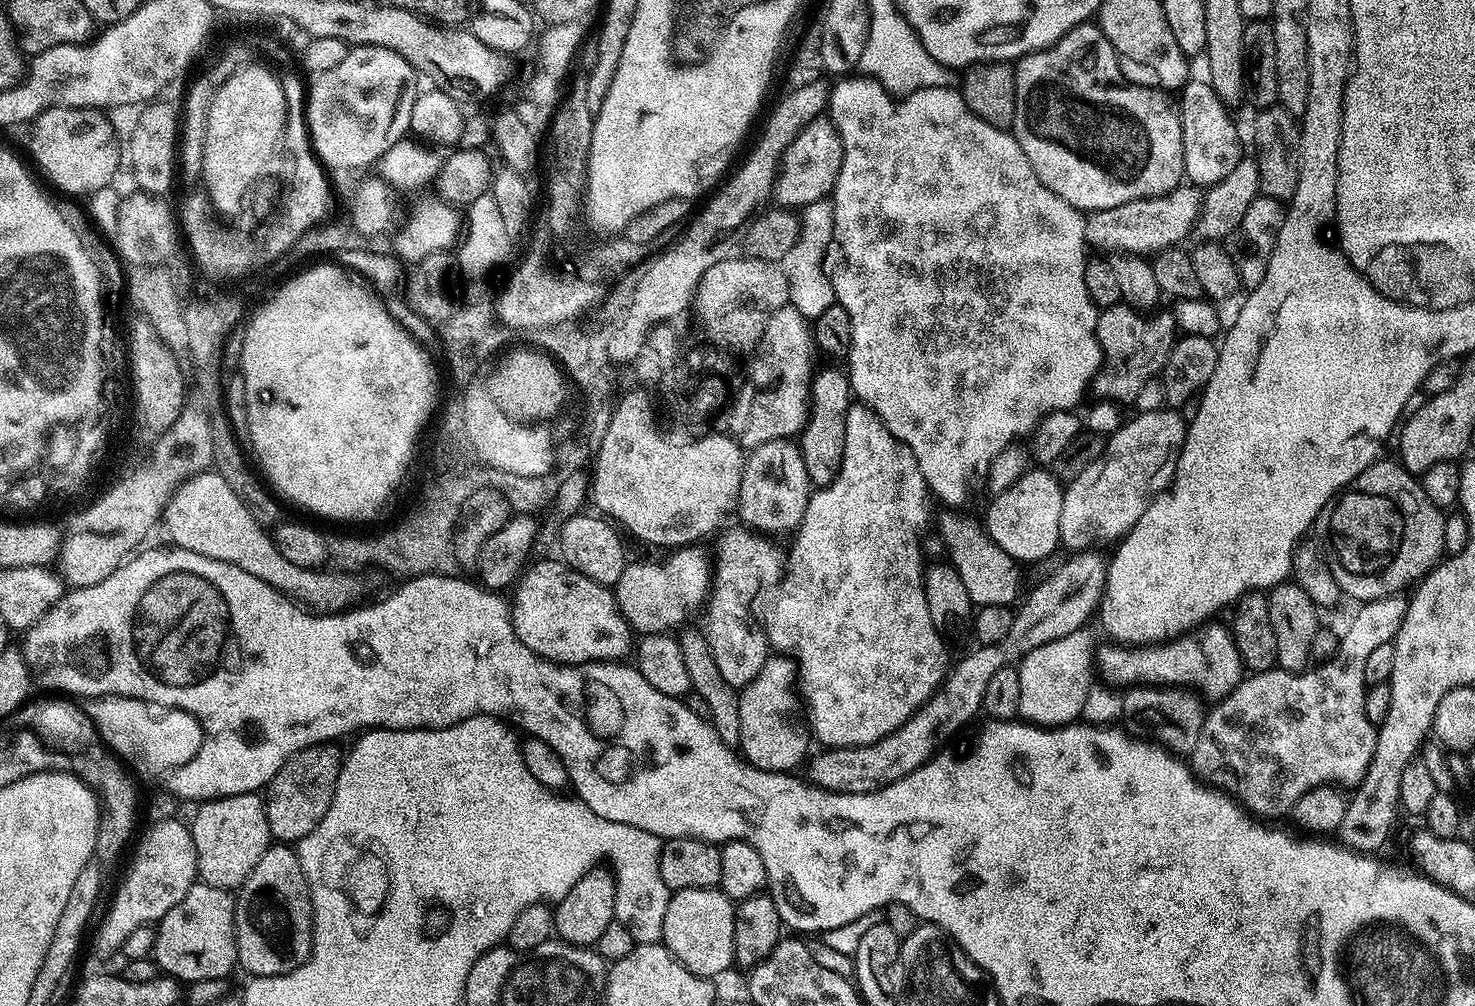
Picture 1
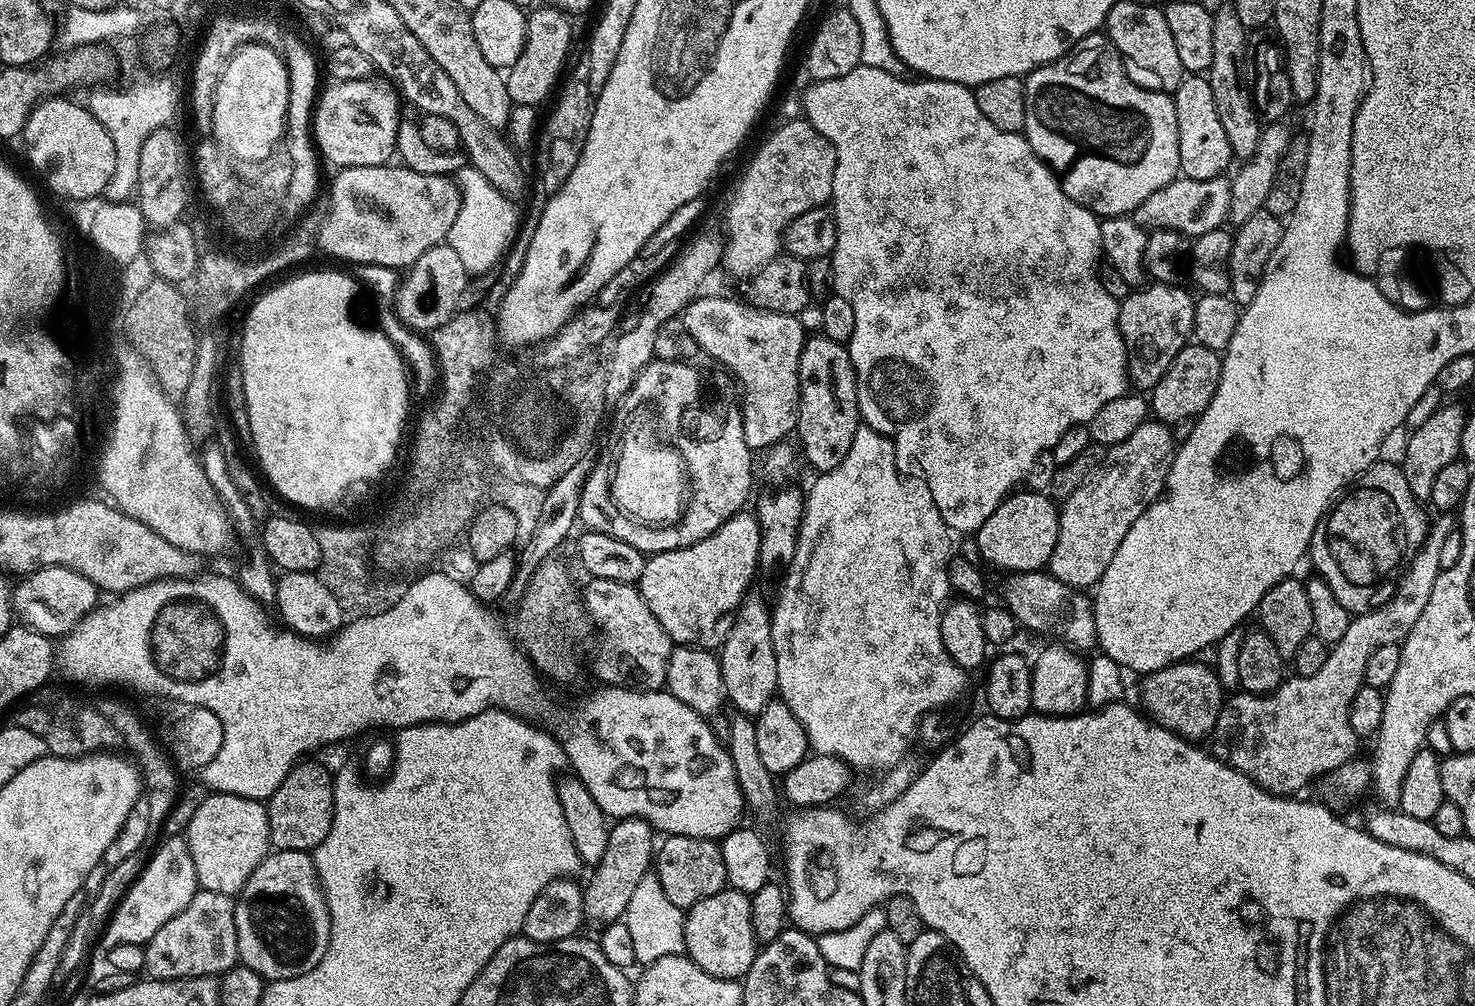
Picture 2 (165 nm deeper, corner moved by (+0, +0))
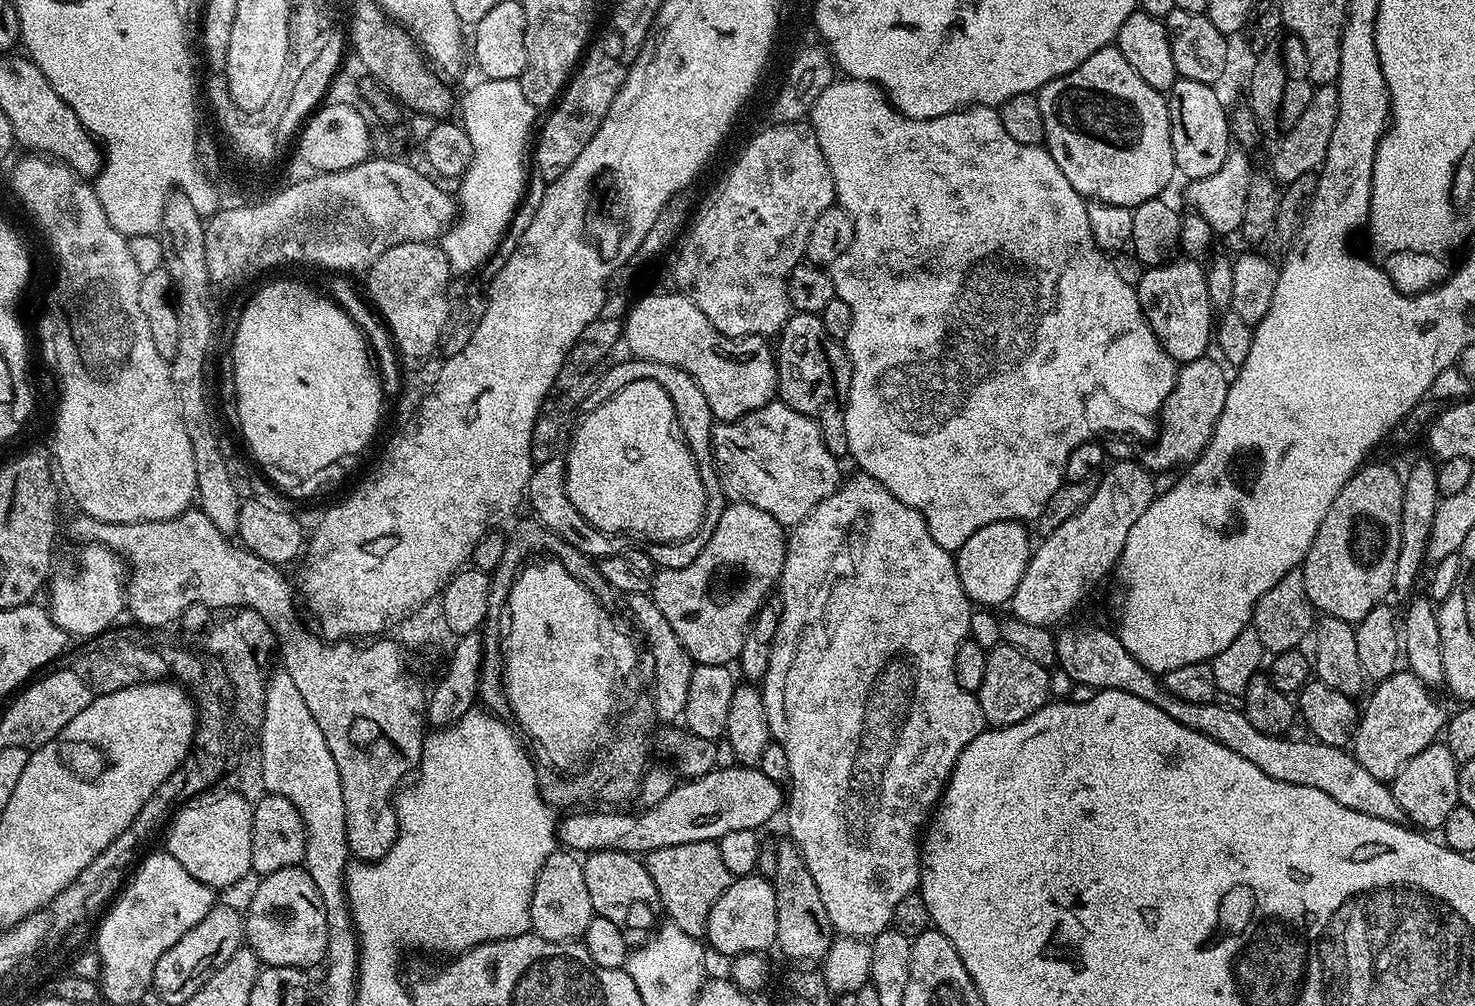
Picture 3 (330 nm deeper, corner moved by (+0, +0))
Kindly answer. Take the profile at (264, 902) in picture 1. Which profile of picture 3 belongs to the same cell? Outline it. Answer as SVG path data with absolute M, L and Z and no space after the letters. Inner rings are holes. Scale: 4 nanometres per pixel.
M293 866L291 868L283 868L277 872L271 872L266 877L263 877L259 881L261 884L257 886L256 889L252 892L252 897L248 900L248 912L243 913L244 917L244 938L247 944L247 947L251 948L252 952L260 960L261 965L270 966L270 967L294 967L301 970L309 970L315 964L323 965L325 963L326 957L328 955L328 927L326 926L326 906L322 904L322 898L314 882L310 878L310 874L300 866Z

